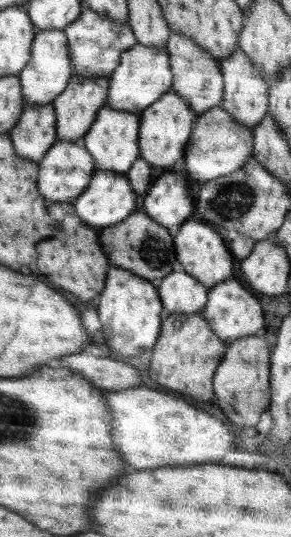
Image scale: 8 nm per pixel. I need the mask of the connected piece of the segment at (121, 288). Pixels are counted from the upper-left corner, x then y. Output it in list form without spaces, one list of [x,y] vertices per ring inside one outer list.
[[[112,266],[108,270],[104,289],[97,304],[99,320],[103,324],[103,336],[119,356],[146,356],[155,346],[161,334],[162,304],[156,284],[134,275],[123,267]]]

